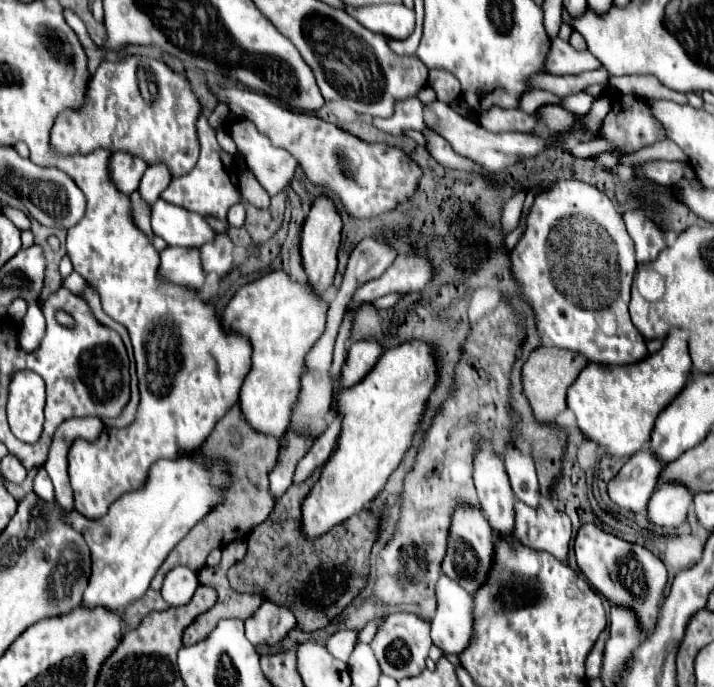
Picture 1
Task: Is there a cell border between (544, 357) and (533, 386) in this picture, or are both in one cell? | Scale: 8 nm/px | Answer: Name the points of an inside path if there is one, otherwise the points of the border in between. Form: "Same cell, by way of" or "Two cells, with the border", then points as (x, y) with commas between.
Same cell, by way of (535, 372)

